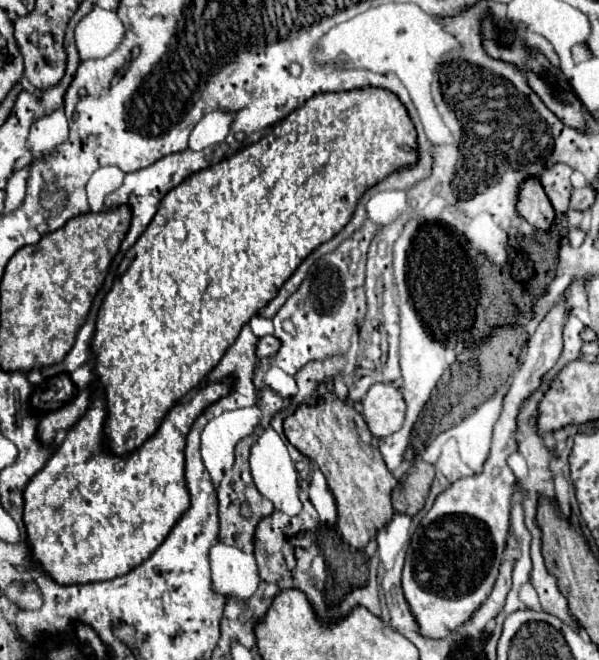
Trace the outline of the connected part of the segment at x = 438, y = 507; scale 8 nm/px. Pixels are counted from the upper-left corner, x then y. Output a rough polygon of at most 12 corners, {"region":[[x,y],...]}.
{"region":[[567,292],[539,322],[479,474],[421,518],[403,594],[425,638],[487,600],[509,536],[521,402],[563,346]]}

